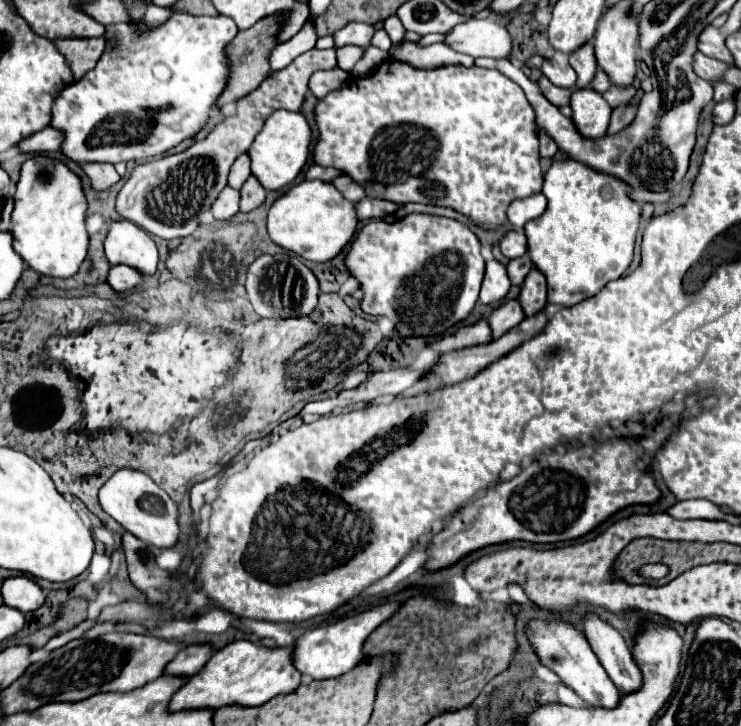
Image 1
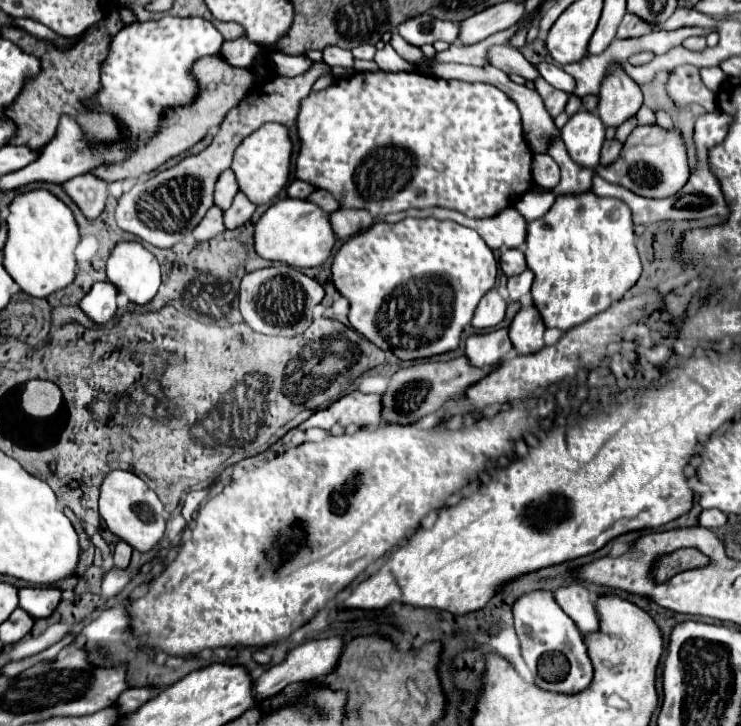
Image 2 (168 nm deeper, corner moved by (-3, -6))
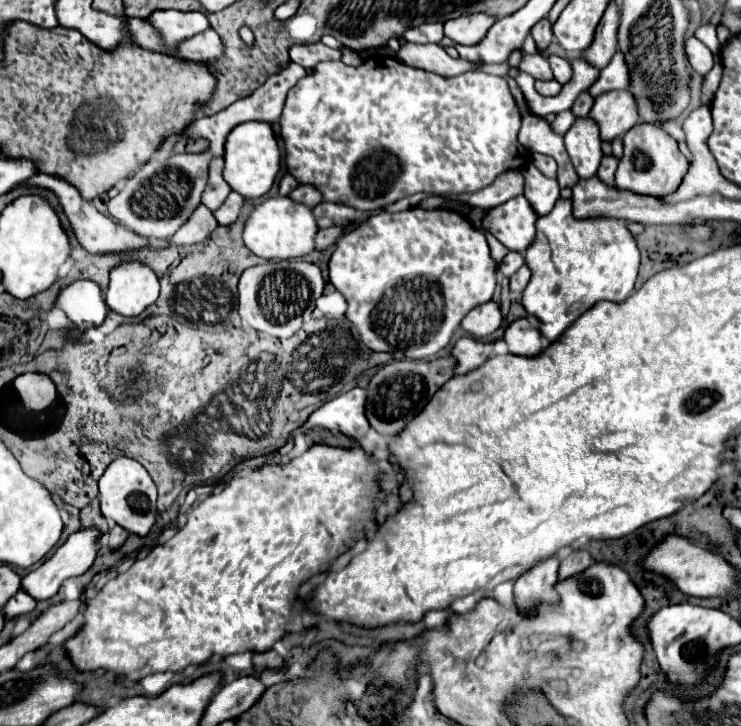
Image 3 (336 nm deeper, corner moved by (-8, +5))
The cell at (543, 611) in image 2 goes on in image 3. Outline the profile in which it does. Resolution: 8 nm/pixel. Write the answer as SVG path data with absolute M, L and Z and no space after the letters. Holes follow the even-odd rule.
M558 558L544 560L536 564L536 568L524 572L514 584L514 600L516 606L524 612L532 612L532 606L540 600L556 602L554 584L558 580Z

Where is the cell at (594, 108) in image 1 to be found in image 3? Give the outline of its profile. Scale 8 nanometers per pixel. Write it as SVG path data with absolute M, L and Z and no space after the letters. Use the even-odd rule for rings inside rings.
M580 118L574 122L574 126L564 134L564 146L566 152L576 168L576 174L582 180L588 180L596 174L602 150L600 150L600 134L598 126L590 118Z

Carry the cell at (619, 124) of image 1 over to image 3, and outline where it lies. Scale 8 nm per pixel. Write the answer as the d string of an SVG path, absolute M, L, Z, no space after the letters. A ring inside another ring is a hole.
M606 156L606 158L602 158L596 176L598 176L604 184L614 186L614 172L616 172L616 166L618 166L618 160L616 160L614 156Z

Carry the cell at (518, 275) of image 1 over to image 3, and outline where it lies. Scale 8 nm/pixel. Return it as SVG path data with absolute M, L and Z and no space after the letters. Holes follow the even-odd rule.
M524 264L524 266L510 278L510 290L512 290L512 292L522 292L522 290L526 288L530 276L532 276L532 272L530 272L530 268Z

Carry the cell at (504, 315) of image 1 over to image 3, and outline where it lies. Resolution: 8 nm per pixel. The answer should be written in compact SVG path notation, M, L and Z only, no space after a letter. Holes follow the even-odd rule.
M464 336L454 344L450 354L456 358L456 374L466 374L482 366L494 354L494 344Z

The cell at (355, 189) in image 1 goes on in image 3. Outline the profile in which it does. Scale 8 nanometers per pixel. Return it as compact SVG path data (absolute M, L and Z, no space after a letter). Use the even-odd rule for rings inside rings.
M298 186L296 190L290 192L290 200L296 200L298 204L314 208L316 204L322 202L322 194L316 188L312 188L312 186Z

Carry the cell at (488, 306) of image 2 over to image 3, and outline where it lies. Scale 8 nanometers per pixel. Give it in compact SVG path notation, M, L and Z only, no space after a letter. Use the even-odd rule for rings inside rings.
M492 300L486 302L486 304L480 304L476 306L474 310L470 310L466 314L466 318L462 320L462 328L468 336L480 340L488 334L492 334L494 330L498 330L502 322L502 316L500 316L500 306L494 304Z

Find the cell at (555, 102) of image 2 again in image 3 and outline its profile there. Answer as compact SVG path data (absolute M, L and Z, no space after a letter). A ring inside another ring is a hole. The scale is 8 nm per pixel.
M538 80L538 82L536 82L536 90L538 90L538 94L542 94L542 96L556 96L556 94L562 90L562 86L560 86L556 80L550 80L550 82Z

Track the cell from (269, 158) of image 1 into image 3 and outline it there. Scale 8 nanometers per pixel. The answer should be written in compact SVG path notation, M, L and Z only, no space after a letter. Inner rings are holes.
M268 122L238 124L224 144L224 180L244 198L260 198L270 192L280 170L280 148Z

